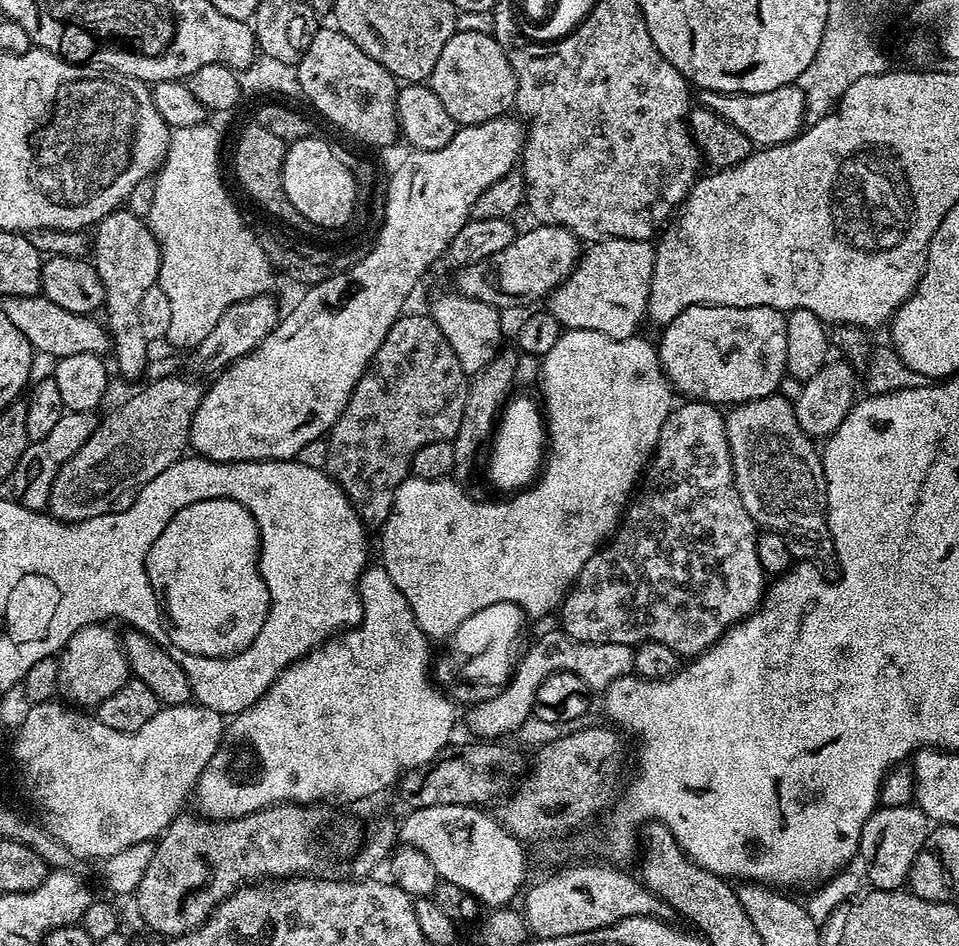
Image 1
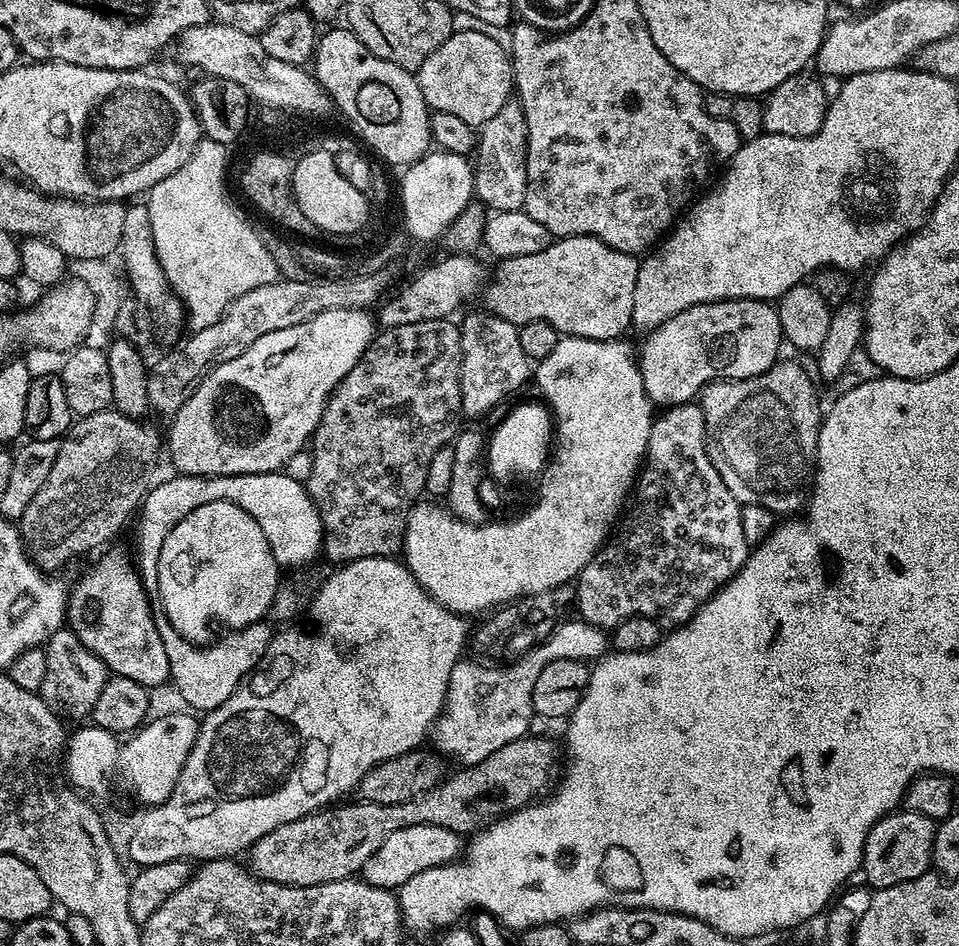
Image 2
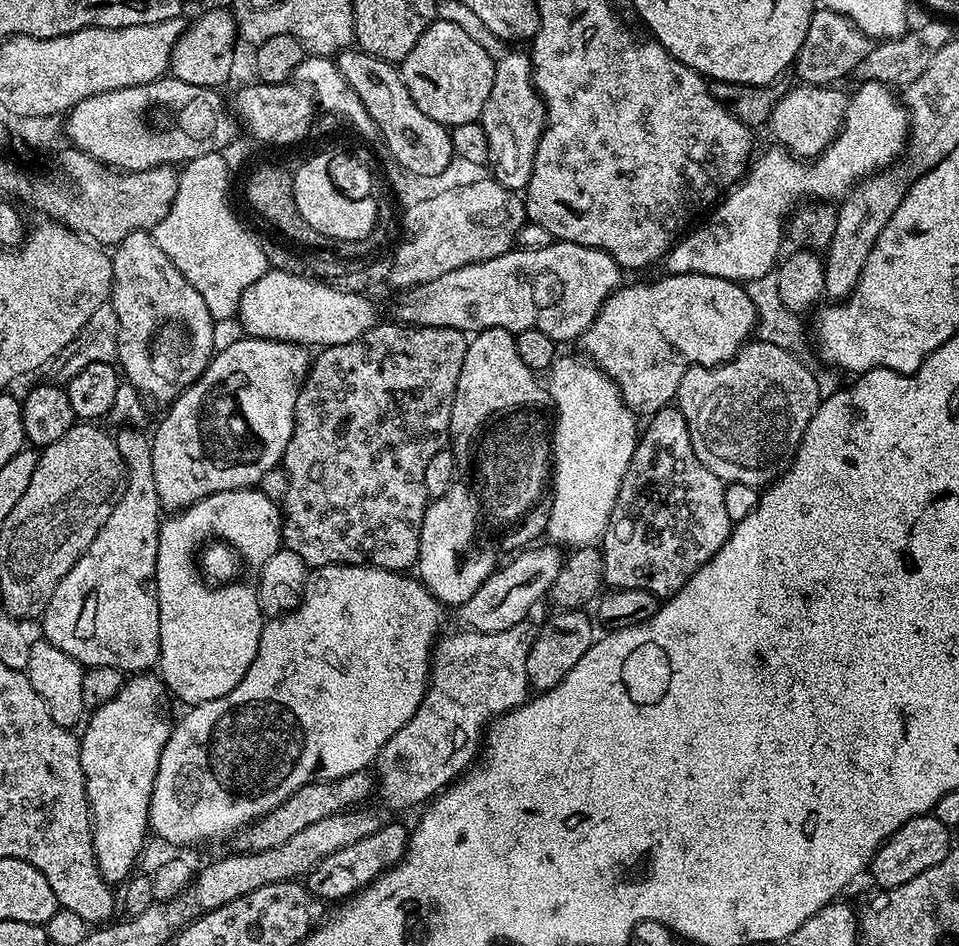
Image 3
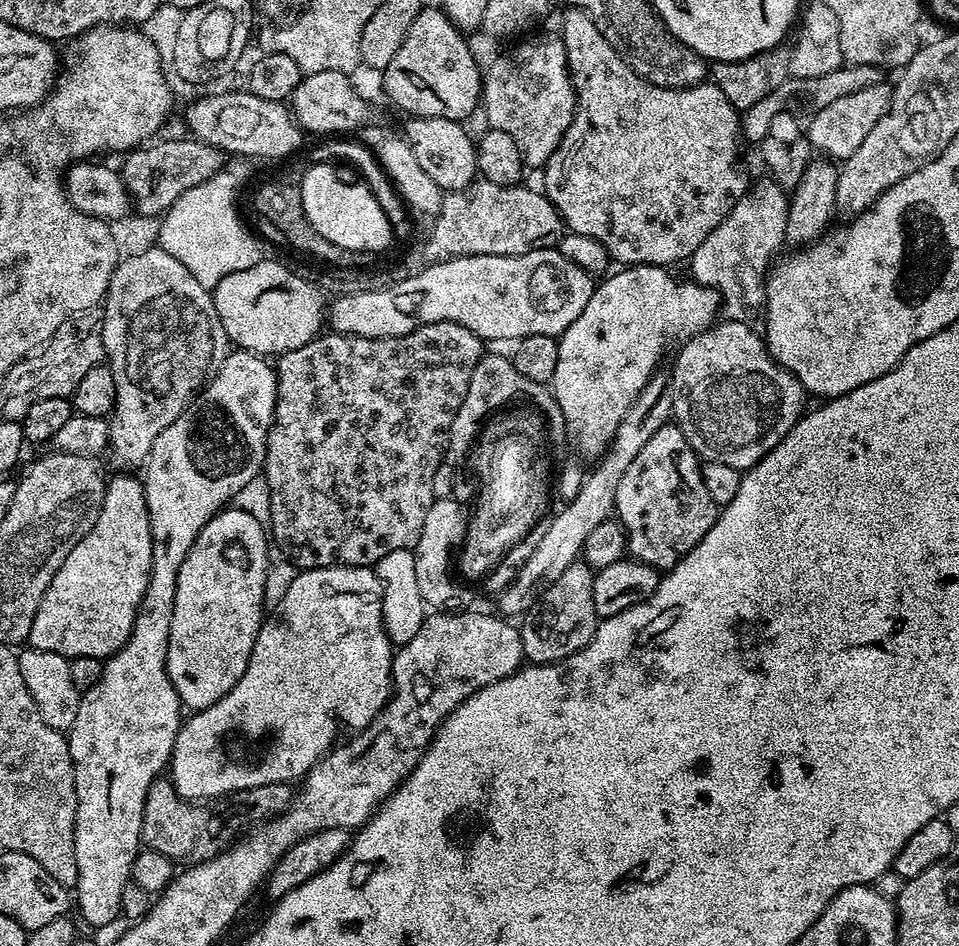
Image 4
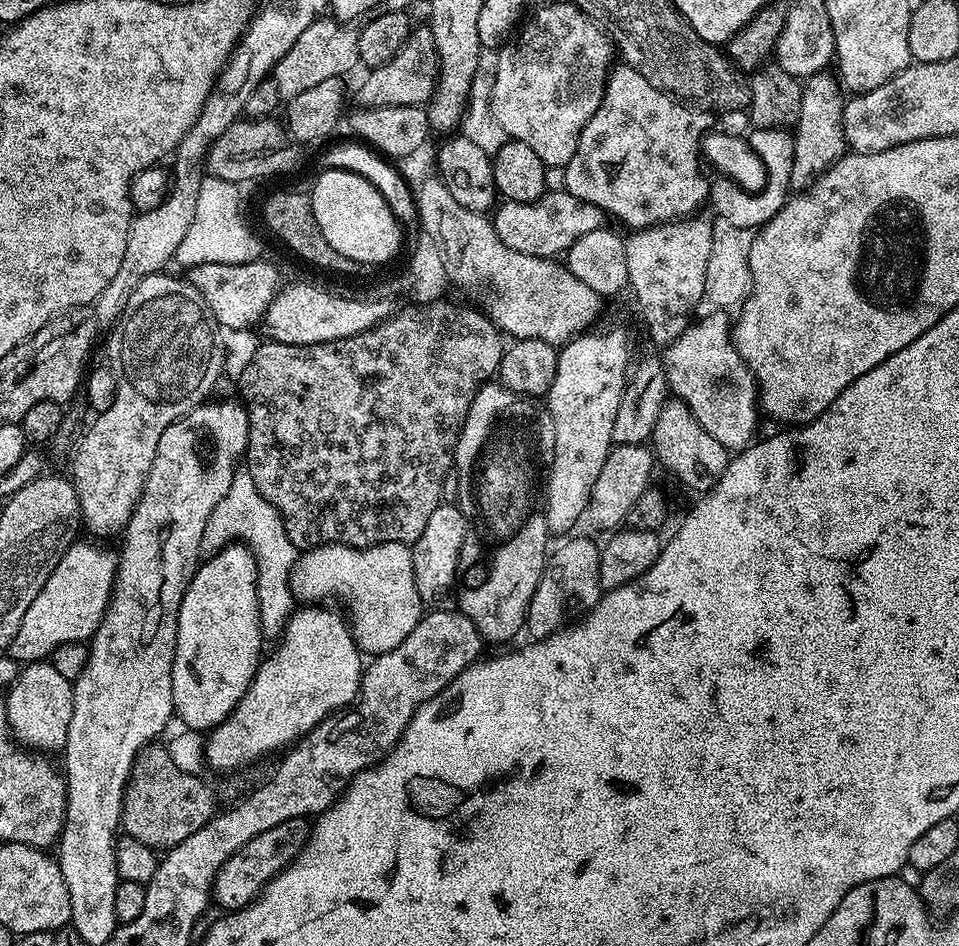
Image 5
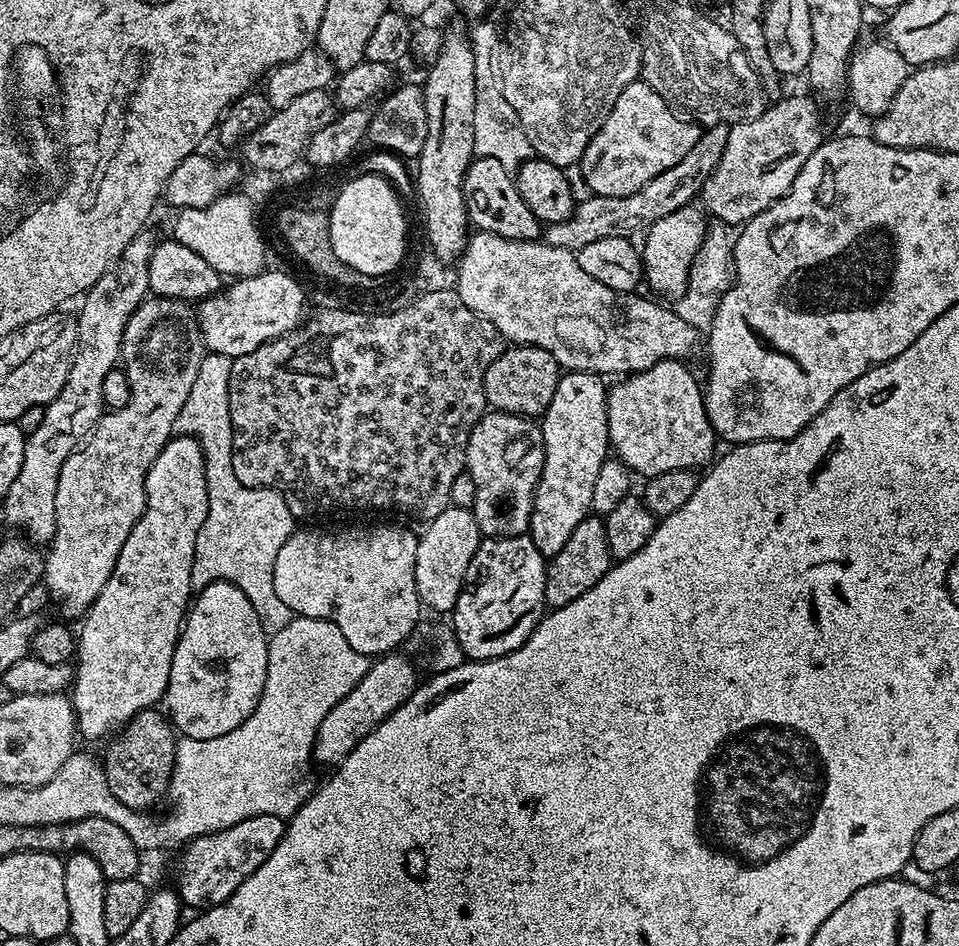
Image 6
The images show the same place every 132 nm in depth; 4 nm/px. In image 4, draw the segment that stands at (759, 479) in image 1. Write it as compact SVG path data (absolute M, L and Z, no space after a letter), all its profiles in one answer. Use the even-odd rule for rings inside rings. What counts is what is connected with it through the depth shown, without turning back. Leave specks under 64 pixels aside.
M721 319L719 322L713 323L712 327L705 328L702 332L697 332L685 339L684 344L680 348L680 353L676 356L676 365L670 368L670 383L672 385L672 420L680 425L680 428L686 434L686 438L690 442L690 446L695 450L697 456L705 461L713 464L725 464L731 468L739 468L747 470L755 466L755 464L763 458L770 450L774 450L774 446L778 446L778 442L782 442L782 438L786 438L786 434L796 424L796 421L804 415L806 405L806 393L804 387L800 385L799 380L779 364L771 354L768 353L767 343L759 331L752 329L751 323L742 320Z

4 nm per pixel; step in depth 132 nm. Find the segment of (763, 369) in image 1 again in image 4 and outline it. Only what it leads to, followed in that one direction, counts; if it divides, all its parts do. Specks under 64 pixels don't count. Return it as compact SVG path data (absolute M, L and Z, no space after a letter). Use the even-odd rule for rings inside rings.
M633 264L631 266L621 267L620 272L616 272L613 276L608 276L604 281L597 283L590 294L590 302L586 302L586 310L582 310L582 314L578 314L578 318L574 318L574 322L570 322L570 326L562 335L558 337L558 366L554 366L554 378L550 382L550 391L553 401L562 410L562 418L564 419L564 431L567 439L572 439L572 444L584 456L592 456L596 458L601 455L611 445L614 434L618 430L618 426L622 422L622 418L626 418L626 410L630 410L630 406L638 398L638 394L642 394L642 390L648 385L648 379L656 373L660 360L660 355L664 352L664 344L671 342L675 336L679 338L687 338L697 332L704 331L705 328L712 327L717 319L718 313L721 311L720 295L713 288L707 288L702 284L697 284L691 278L676 281L671 276L667 267L659 264Z

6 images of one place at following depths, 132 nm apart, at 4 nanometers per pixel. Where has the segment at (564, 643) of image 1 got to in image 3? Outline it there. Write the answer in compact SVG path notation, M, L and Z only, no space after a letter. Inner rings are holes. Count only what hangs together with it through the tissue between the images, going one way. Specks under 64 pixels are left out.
M525 622L514 626L510 630L502 630L501 632L473 632L471 630L460 630L464 632L452 632L449 636L441 635L435 641L432 649L432 658L430 661L430 675L428 677L428 689L422 698L422 702L418 706L418 710L414 714L414 718L410 718L410 722L406 722L406 726L402 726L402 730L398 730L398 734L394 734L394 738L390 738L390 742L386 742L386 746L382 746L382 750L376 756L374 765L374 776L378 781L378 796L384 799L384 804L394 811L400 812L403 808L412 808L415 804L423 805L425 802L431 801L433 797L444 791L449 784L453 783L473 763L477 754L481 751L482 741L486 736L486 729L493 719L504 715L505 712L513 712L517 706L523 704L530 696L530 685L528 675L526 674L526 658L530 654L533 642L536 641L538 635L537 629L531 628L531 623Z

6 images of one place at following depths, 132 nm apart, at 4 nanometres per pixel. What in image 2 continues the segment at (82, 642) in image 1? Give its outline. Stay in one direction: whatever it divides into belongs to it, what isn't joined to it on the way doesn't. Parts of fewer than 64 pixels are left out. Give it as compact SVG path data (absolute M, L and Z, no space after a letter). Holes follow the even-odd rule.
M67 626L59 628L43 645L43 649L46 674L38 694L46 706L50 706L50 710L61 718L87 717L98 700L98 694L102 692L102 686L108 681L108 669L97 656L86 650L86 646L82 646L80 639Z

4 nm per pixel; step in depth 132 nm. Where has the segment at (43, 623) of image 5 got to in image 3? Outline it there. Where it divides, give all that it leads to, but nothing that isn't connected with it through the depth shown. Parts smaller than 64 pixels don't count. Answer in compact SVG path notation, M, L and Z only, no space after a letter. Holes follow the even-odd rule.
M124 426L115 433L118 454L122 454L122 462L128 471L126 490L122 498L118 498L118 506L110 510L110 518L102 522L102 530L98 530L94 542L90 542L78 562L74 562L70 574L58 582L42 617L43 639L58 646L58 650L70 654L70 658L89 668L114 666L125 674L147 673L155 669L160 660L160 595L156 593L156 563L162 509L158 486L154 482L152 441L149 433L140 431L144 430L136 426Z

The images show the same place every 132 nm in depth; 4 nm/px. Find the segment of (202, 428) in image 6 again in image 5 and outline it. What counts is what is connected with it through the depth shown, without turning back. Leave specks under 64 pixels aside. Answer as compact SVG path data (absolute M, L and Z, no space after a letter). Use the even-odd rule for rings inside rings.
M237 470L226 498L214 506L206 530L202 530L201 553L219 552L230 543L246 544L256 560L256 589L260 599L260 626L265 637L278 638L294 611L292 594L292 571L298 559L298 549L286 538L284 523L280 512L254 486L254 478L246 470Z

